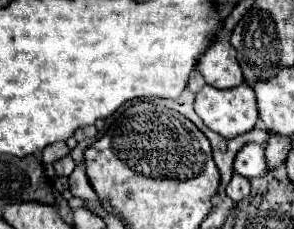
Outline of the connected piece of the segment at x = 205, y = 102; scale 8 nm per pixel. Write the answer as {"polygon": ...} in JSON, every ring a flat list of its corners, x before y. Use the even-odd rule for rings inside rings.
{"polygon":[[205,84,195,96,195,112,205,122,207,128,211,128,213,132,217,132,225,138,235,138,239,134,249,132,259,118,255,92,247,84,241,84,237,88,229,88,229,90,217,90,217,88]]}

